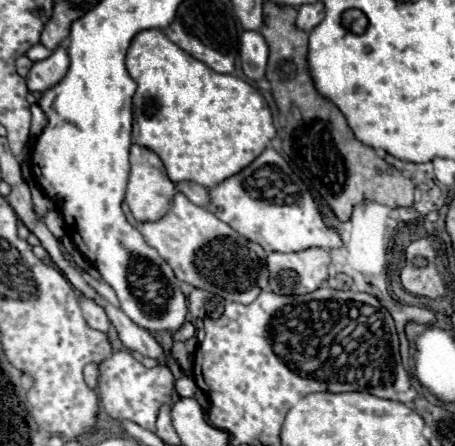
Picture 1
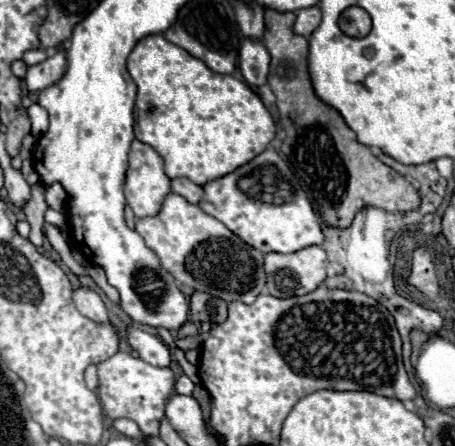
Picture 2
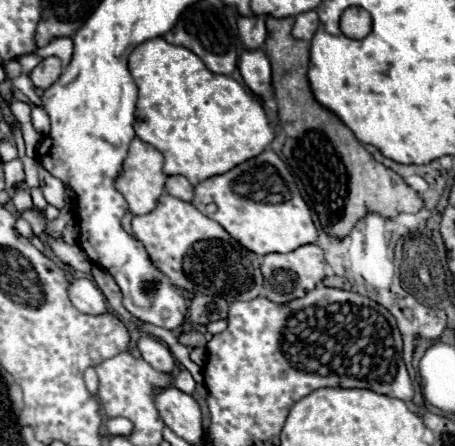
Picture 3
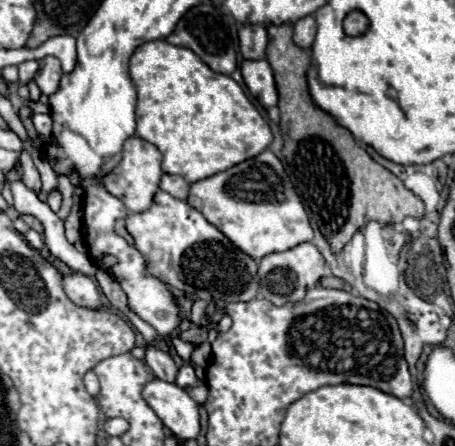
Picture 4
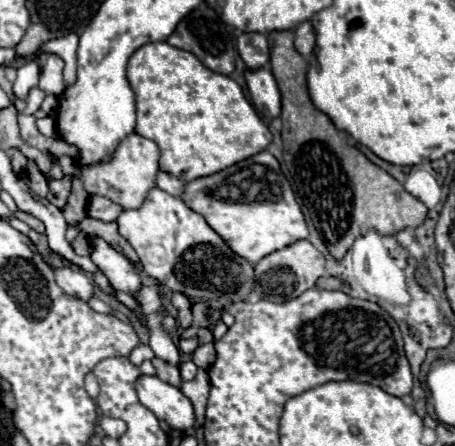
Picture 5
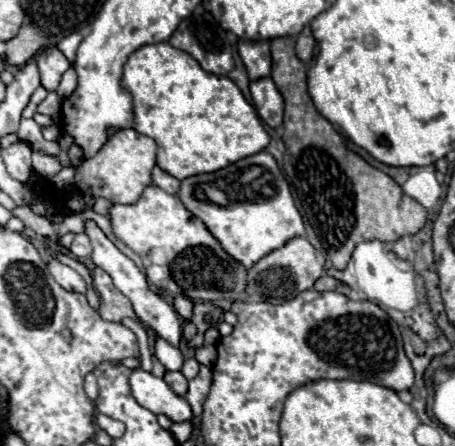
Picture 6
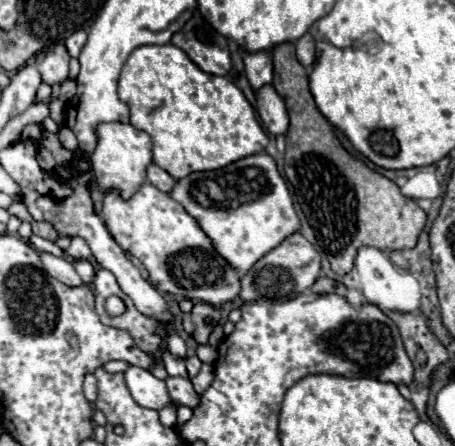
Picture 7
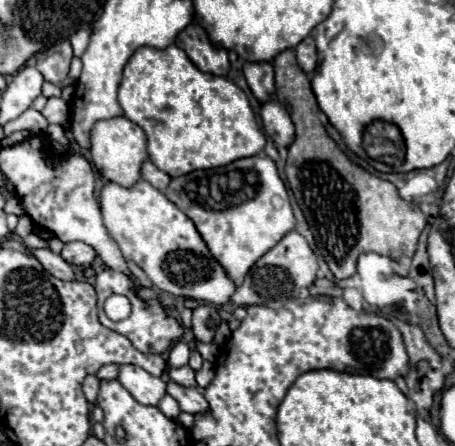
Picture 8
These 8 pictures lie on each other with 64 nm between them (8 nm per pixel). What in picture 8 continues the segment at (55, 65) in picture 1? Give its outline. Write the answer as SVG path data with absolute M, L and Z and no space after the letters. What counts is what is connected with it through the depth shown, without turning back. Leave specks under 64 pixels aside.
M62 40L36 56L36 68L42 72L44 80L52 84L62 84L68 76L72 58L72 44L68 40Z

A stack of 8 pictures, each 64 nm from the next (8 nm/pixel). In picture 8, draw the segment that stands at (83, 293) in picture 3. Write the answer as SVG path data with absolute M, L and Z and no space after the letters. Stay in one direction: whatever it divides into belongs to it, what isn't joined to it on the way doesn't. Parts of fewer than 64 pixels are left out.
M36 248L32 250L32 254L36 256L36 260L40 260L40 264L54 276L60 280L74 280L74 270L72 266L58 254L50 252L48 248Z

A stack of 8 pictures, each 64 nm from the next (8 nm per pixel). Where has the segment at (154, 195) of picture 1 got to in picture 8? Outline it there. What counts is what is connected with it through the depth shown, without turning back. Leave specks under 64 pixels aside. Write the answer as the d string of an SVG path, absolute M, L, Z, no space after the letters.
M126 116L98 120L90 130L90 156L102 178L128 188L140 180L140 166L148 160L144 130L132 124Z

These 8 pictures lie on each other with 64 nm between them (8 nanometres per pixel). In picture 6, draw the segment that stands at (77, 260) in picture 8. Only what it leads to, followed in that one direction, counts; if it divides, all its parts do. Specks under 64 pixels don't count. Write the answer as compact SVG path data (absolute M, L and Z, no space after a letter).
M76 234L72 246L70 246L70 252L76 256L76 258L88 258L92 254L92 246L90 246L90 240L86 234Z

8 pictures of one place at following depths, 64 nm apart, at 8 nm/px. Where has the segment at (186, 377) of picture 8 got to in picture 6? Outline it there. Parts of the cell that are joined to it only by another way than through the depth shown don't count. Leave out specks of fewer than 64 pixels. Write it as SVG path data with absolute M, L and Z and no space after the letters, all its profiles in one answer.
M158 338L158 340L154 342L154 354L156 354L156 358L164 364L166 370L170 370L170 372L178 372L178 370L182 370L184 358L182 358L180 350L174 348L174 346L170 346L166 340Z

